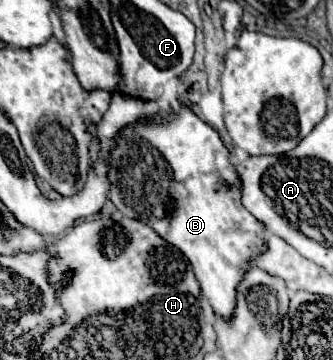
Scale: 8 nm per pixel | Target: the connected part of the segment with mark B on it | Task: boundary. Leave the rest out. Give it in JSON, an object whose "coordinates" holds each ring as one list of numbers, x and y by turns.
{"coordinates":[[181,105,177,111,169,109,167,111,167,121,165,123,155,123,151,119,139,119,127,127,123,127,119,131,119,135,115,137,115,147,109,151,107,155,107,165,109,165,109,199,115,203,115,207,125,215,125,217,131,217,131,219,139,219,143,223,147,223,149,227,153,227,167,243,171,243,173,247,177,247,187,259,189,263,193,265,193,271,195,271,195,277,199,281,200,295,199,301,201,303,201,309,204,314,221,315,221,317,231,317,233,313,233,307,235,307,235,291,237,291,237,285,239,281,243,279,243,273,245,269,251,267,251,257,257,253,257,249,263,247,263,225,241,205,241,181,233,169,233,163,229,159,229,151,225,149,225,145,221,143,219,135,209,127,205,125,189,107]]}

